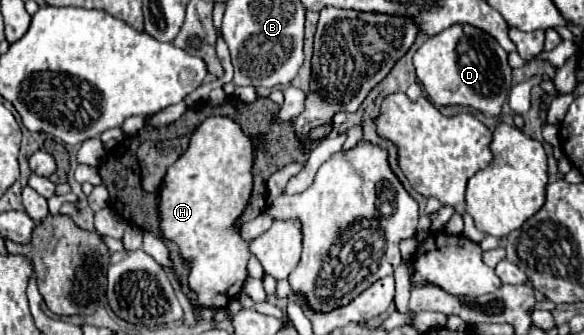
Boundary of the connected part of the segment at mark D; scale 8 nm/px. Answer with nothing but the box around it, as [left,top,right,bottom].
[413,25,511,117]

